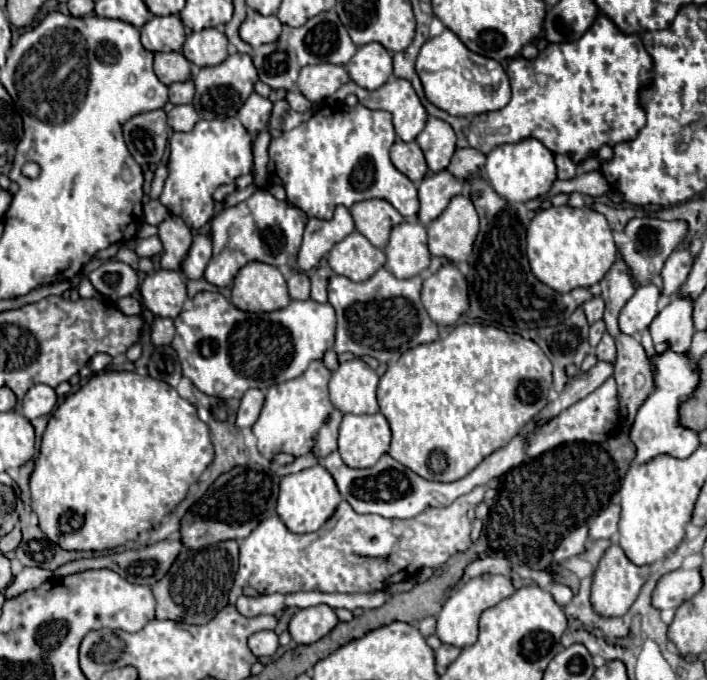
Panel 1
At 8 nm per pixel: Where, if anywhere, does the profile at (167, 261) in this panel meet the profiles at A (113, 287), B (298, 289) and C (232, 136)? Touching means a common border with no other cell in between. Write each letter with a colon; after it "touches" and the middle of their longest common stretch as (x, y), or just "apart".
A: apart
B: apart
C: touches (183, 220)

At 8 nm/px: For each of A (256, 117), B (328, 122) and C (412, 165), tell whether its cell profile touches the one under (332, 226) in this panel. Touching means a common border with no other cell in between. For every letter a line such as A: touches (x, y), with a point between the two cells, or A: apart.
A: apart
B: touches (332, 216)
C: apart

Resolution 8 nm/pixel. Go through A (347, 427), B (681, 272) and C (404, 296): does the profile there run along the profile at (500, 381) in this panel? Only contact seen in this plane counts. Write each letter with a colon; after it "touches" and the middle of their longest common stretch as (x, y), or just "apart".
A: touches (389, 428)
B: apart
C: touches (410, 349)

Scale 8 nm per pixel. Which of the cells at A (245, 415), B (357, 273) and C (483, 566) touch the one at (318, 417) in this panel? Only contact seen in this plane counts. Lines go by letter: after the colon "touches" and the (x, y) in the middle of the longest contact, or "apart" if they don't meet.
A: touches (260, 411)
B: apart
C: apart

